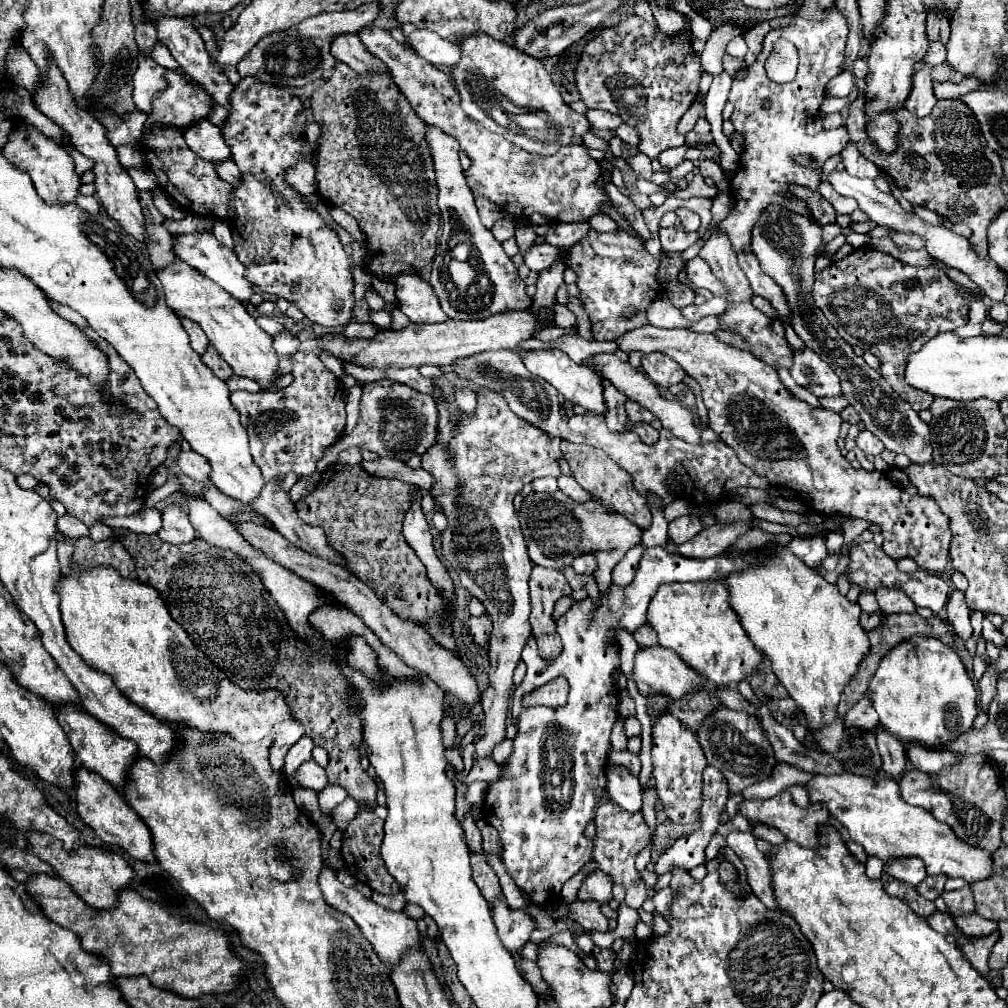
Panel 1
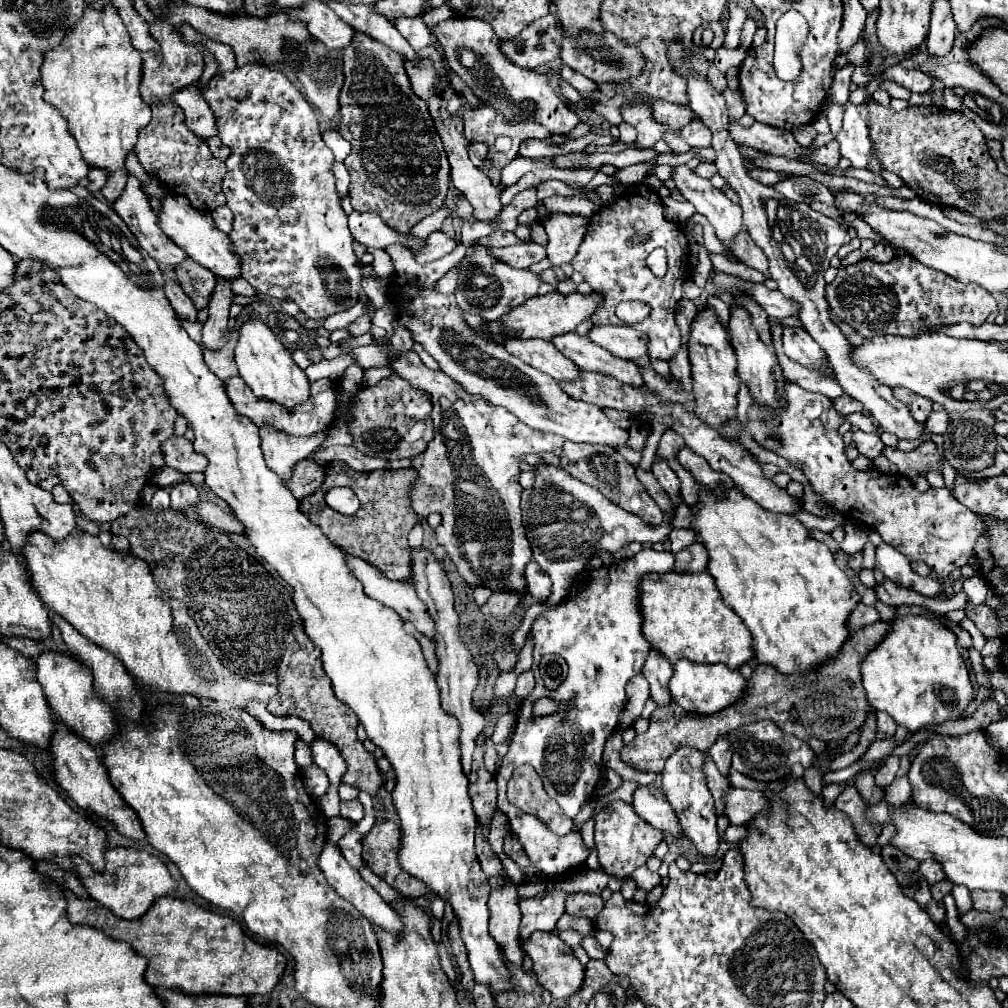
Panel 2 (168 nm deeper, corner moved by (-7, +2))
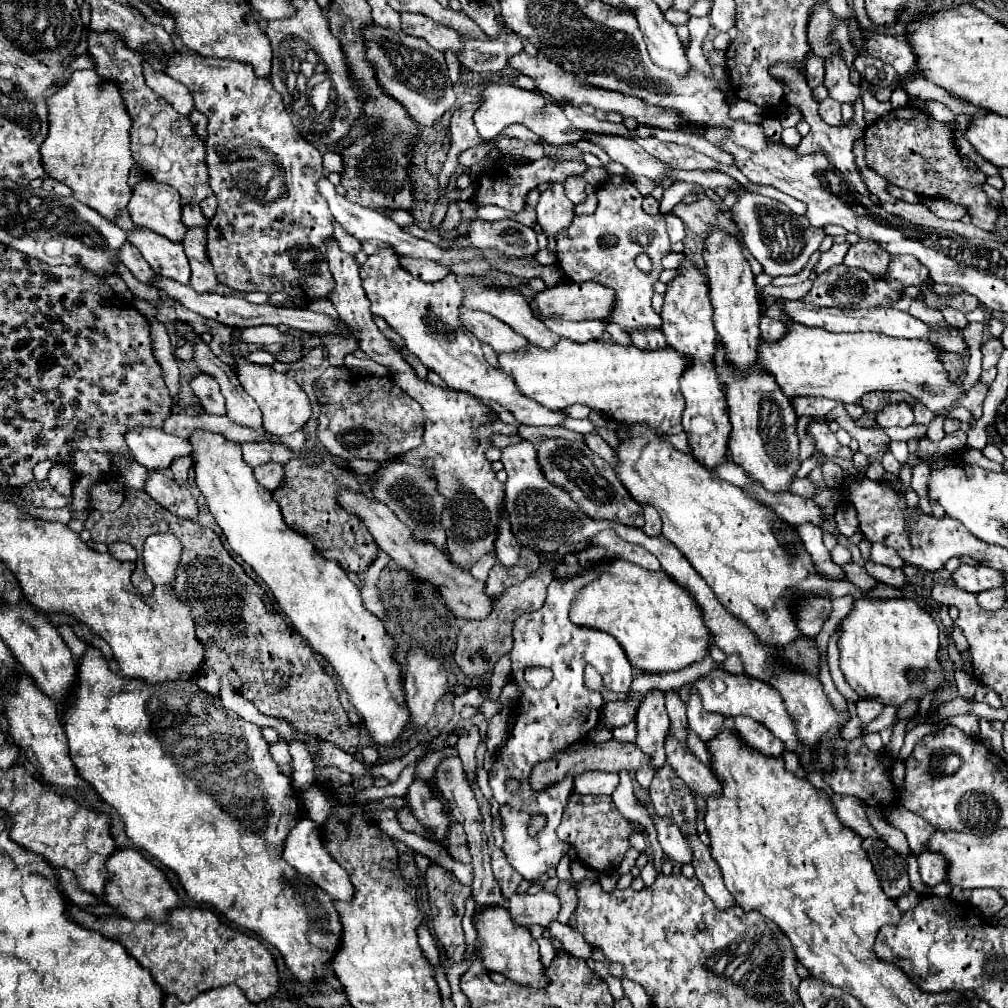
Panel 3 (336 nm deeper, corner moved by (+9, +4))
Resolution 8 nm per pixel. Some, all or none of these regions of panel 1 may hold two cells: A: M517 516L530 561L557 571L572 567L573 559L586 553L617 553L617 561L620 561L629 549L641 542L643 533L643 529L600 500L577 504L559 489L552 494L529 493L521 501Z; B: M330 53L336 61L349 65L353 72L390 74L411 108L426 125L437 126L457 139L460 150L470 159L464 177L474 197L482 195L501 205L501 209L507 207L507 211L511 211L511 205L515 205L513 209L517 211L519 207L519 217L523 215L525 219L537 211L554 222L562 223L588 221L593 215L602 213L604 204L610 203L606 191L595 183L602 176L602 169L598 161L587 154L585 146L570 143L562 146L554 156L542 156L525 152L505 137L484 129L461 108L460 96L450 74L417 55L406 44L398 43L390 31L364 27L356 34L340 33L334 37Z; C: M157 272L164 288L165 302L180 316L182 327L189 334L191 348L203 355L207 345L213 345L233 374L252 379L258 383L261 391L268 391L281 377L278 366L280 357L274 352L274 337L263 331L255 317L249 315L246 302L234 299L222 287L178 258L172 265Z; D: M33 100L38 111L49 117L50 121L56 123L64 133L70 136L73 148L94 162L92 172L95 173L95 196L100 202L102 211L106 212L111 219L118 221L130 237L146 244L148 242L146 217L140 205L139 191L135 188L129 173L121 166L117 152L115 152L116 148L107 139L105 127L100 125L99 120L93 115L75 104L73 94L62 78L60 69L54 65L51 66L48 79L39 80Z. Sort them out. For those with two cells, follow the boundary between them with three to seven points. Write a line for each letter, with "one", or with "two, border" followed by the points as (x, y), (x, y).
A: one
B: two, border (357, 34), (362, 44), (384, 63), (389, 73)
C: two, border (180, 316), (195, 322), (209, 343)
D: one

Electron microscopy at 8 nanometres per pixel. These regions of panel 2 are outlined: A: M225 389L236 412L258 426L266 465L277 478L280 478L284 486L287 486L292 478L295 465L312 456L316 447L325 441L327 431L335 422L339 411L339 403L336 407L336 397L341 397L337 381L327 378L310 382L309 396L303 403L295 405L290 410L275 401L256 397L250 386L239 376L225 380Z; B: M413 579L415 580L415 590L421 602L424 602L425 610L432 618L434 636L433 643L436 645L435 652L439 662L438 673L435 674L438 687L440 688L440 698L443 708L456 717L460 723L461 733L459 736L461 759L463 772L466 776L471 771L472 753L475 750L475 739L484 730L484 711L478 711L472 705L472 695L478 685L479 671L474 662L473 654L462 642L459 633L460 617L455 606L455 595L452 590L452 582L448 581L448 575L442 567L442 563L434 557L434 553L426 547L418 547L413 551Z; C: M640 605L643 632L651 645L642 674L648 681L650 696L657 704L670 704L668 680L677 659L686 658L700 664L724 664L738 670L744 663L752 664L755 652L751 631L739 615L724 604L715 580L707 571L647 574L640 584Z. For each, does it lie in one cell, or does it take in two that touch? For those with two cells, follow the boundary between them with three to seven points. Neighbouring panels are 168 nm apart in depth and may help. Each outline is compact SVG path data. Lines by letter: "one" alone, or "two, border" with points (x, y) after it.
A: two, border (259, 428), (269, 426), (293, 437), (312, 437), (318, 433), (326, 432)
B: one
C: two, border (651, 648), (658, 648), (667, 656), (672, 664)

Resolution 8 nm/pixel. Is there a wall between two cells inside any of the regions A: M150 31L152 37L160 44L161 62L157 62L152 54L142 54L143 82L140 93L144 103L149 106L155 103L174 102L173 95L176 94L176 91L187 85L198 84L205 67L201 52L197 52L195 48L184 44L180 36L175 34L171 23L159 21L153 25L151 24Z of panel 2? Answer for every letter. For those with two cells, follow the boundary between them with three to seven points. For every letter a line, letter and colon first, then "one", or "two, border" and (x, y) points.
A: one

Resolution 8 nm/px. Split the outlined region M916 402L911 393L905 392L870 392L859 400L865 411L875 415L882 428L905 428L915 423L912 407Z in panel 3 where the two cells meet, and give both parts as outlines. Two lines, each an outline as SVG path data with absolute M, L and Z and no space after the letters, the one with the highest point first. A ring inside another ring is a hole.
M870 392L864 394L859 400L860 405L870 414L879 413L886 405L899 404L901 402L910 405L912 408L917 400L911 393L905 392Z
M890 404L882 408L879 413L874 414L877 423L882 428L909 427L914 422L914 413L910 405L904 404Z

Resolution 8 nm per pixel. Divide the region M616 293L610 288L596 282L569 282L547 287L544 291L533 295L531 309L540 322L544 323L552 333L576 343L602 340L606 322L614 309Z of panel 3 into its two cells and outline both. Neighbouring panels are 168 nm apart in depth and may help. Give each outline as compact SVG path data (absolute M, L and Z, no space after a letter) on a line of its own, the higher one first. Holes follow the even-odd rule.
M569 282L547 287L544 291L533 295L531 309L533 314L554 317L568 321L609 320L616 302L616 293L610 288L596 282Z
M536 315L536 318L540 319L540 322L544 323L548 329L552 330L552 333L576 343L602 340L606 328L605 321L568 321L541 315Z

